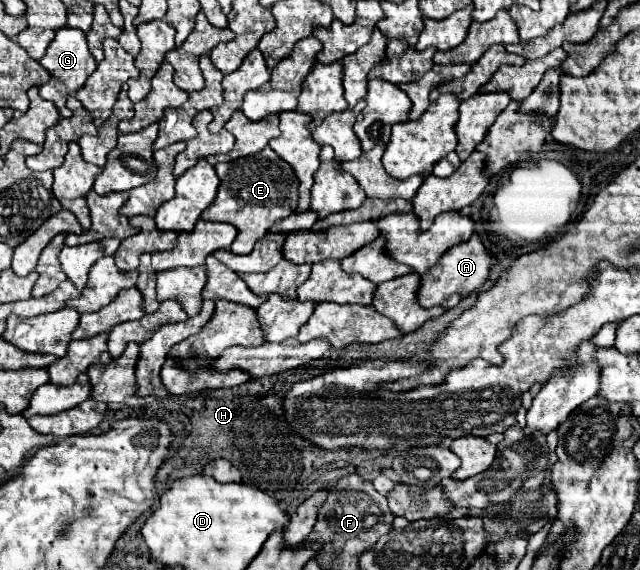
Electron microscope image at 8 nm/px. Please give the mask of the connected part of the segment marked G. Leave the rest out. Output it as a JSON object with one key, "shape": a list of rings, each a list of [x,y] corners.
{"shape":[[[61,28],[41,58],[41,66],[53,80],[61,82],[67,92],[77,92],[85,86],[85,80],[97,68],[97,62],[87,48],[85,32]]]}

